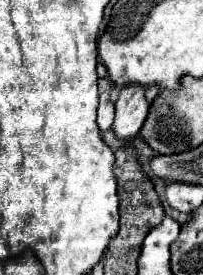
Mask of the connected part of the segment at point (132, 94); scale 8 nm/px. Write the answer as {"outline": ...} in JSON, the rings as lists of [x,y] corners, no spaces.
{"outline":[[[129,84],[129,88],[121,88],[115,102],[115,134],[121,138],[133,138],[141,130],[147,112],[149,102],[145,98],[145,88],[133,88],[133,84]]]}

